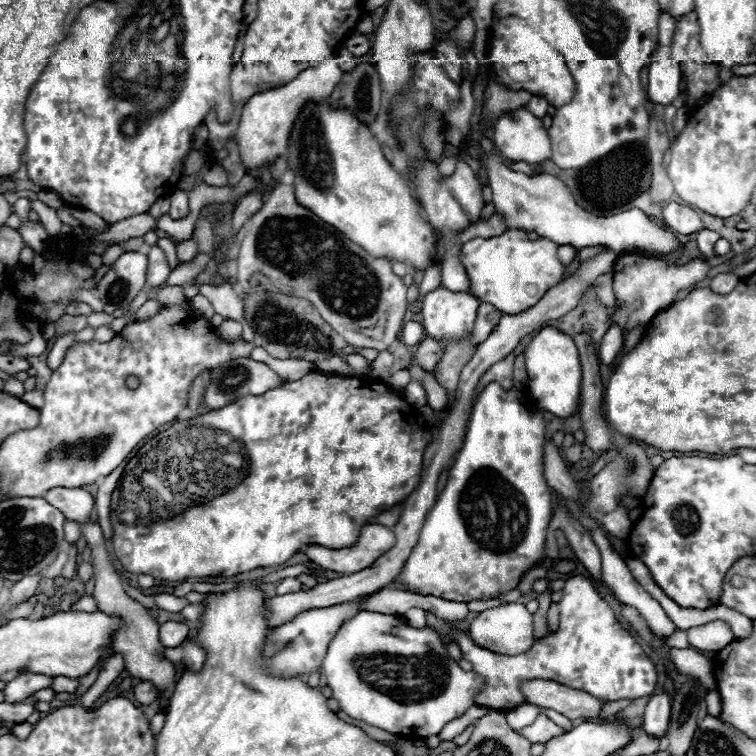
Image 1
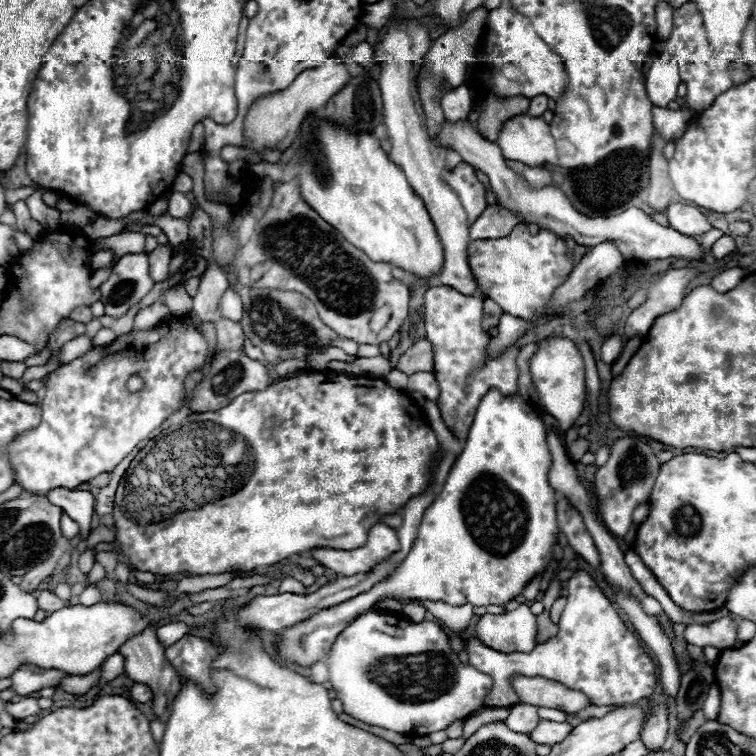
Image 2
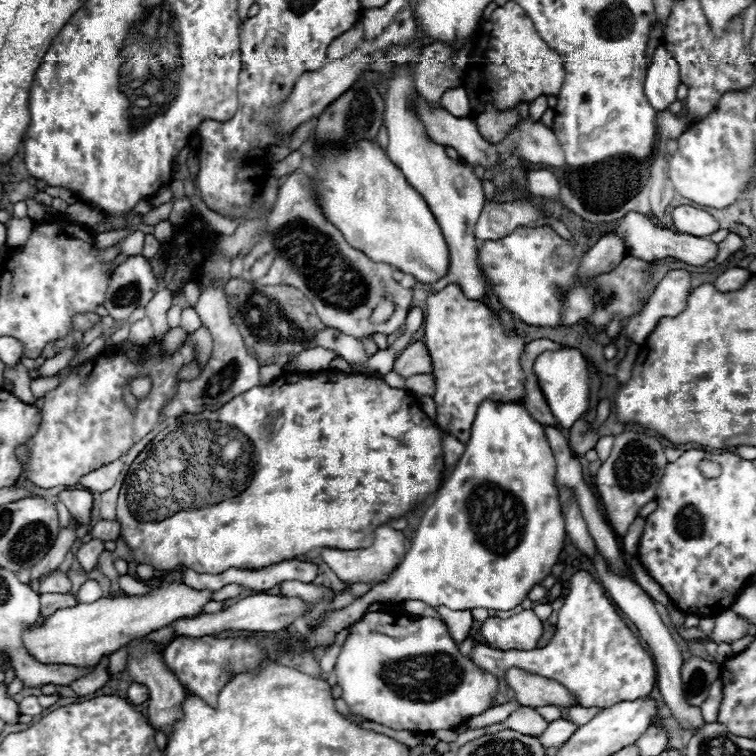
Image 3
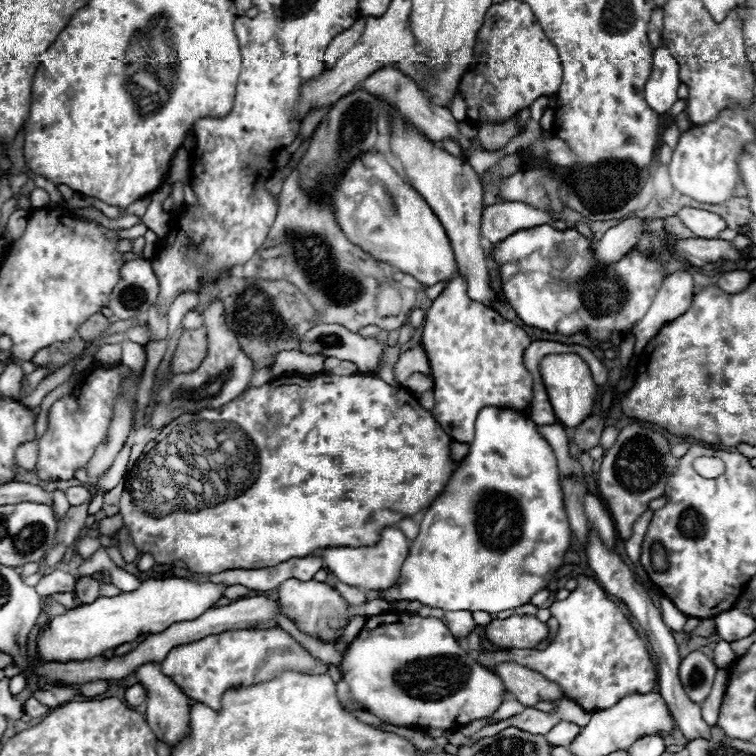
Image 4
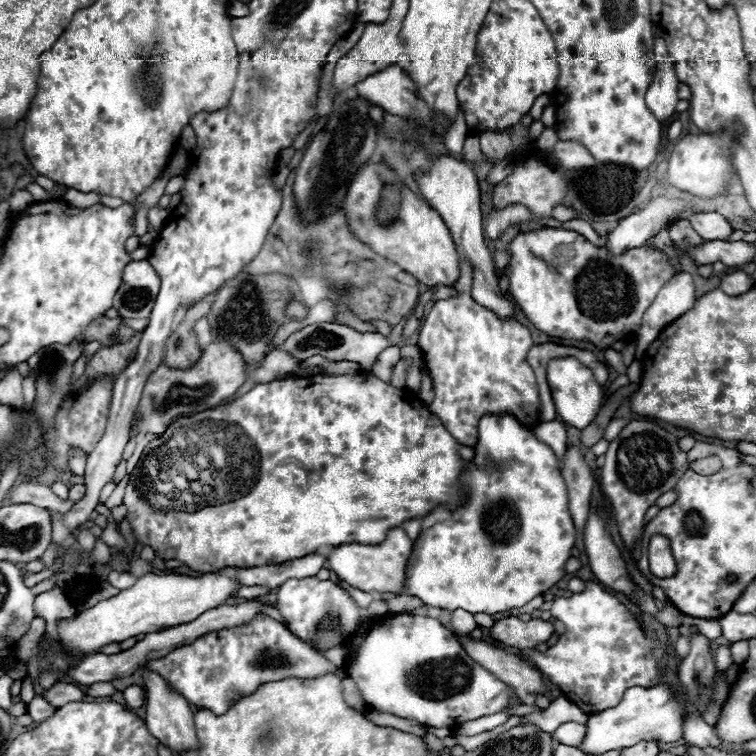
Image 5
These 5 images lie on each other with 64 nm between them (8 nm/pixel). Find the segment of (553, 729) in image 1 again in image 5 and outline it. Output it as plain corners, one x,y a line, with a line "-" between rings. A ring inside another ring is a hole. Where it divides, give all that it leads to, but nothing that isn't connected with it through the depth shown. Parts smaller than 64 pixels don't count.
566,722
560,724
550,736
556,744
566,744
566,746
578,746
584,740
586,734
586,724
576,724
576,722

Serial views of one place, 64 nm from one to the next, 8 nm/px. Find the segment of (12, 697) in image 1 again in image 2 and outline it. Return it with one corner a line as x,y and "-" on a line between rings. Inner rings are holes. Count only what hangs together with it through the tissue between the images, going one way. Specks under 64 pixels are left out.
24,664
22,668
18,668
18,676
12,676
12,690
16,696
30,696
32,692
38,692
42,688
54,688
58,686
58,682
68,676
64,672
58,670
42,670
30,664

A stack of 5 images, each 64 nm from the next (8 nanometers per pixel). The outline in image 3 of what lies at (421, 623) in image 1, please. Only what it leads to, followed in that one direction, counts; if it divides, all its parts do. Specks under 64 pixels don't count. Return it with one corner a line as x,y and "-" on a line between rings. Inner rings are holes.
406,600
406,602
402,604
402,610
404,610
406,614
414,616
414,618
420,618
422,612
424,612
424,608
426,608
426,604
424,604
424,602
418,602
418,600

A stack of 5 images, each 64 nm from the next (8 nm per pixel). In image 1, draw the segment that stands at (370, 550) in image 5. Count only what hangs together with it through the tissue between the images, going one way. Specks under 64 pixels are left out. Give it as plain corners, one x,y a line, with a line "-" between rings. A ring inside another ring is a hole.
364,524
358,536
358,542
350,548
324,548
318,544
310,544
302,548
302,552
308,556
310,562
318,564
324,570
334,570
334,572
360,572
360,568
368,568
376,556
382,556
392,548
394,544
394,532
388,530
386,526
380,524

